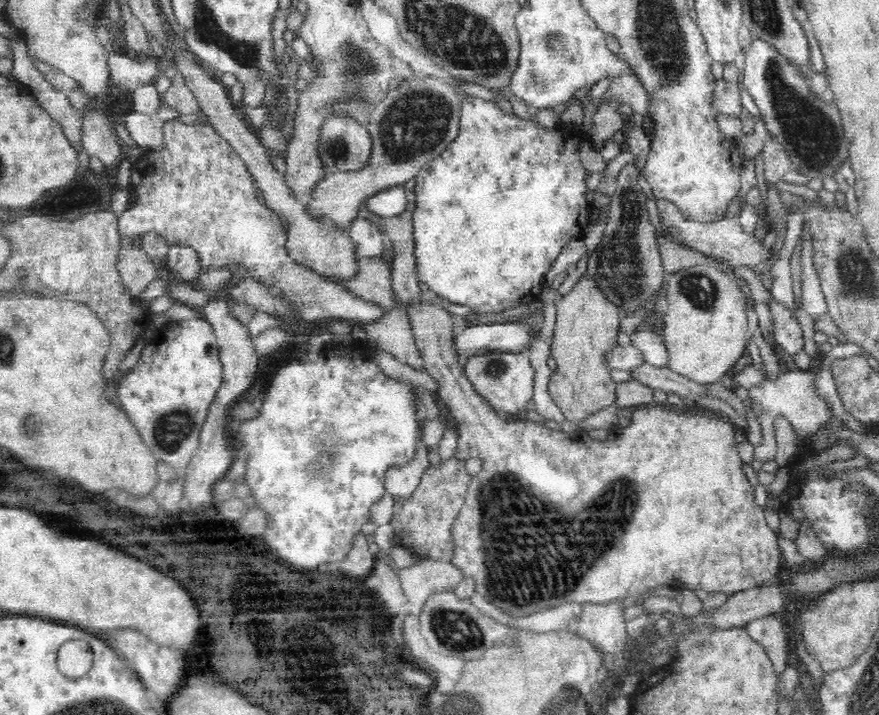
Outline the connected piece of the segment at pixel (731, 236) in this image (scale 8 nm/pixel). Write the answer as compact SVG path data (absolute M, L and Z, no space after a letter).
M738 194L732 205L730 206L726 219L717 223L698 223L684 220L678 208L669 201L663 199L656 199L656 205L661 213L661 218L666 226L672 229L672 234L675 236L675 241L685 240L687 242L686 248L698 251L708 257L715 258L719 262L730 264L731 266L747 266L753 268L758 264L768 264L768 262L776 262L780 258L780 254L776 254L772 248L766 248L760 240L753 234L747 234L742 230L740 224L740 212L744 201L742 196Z

